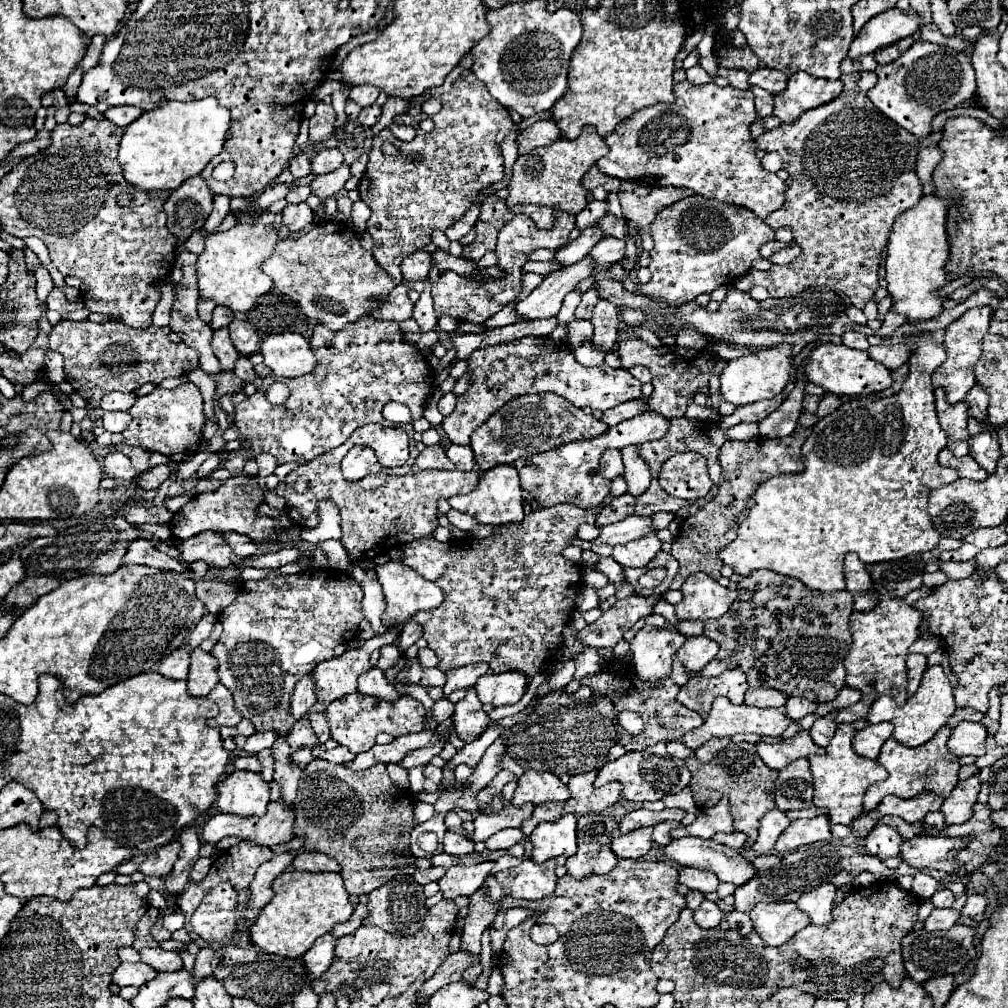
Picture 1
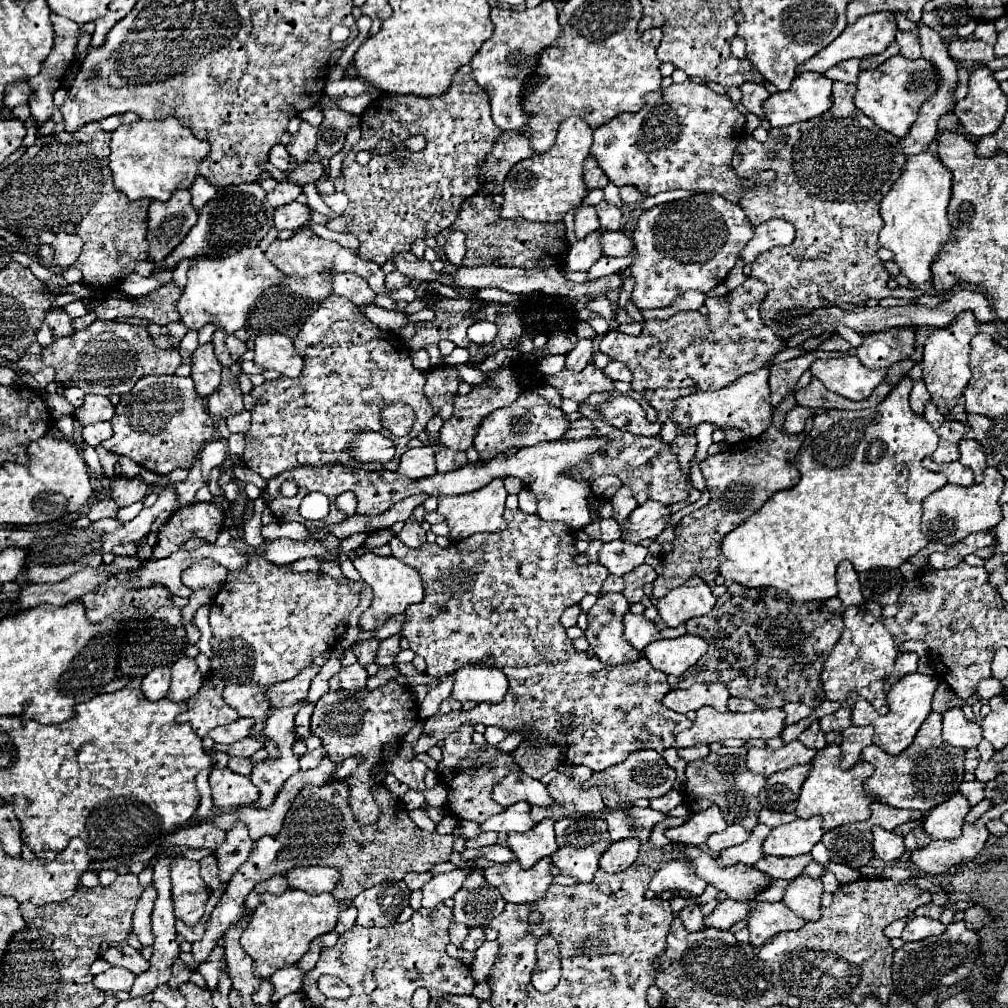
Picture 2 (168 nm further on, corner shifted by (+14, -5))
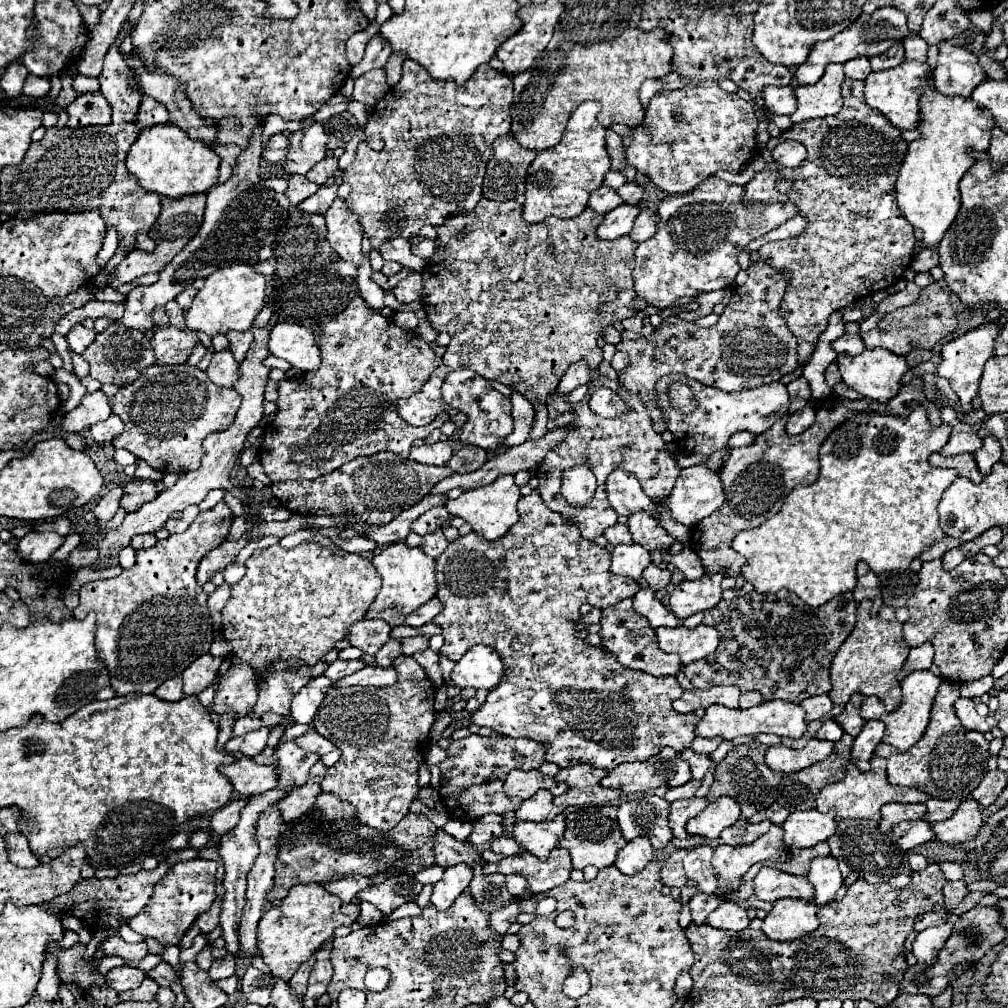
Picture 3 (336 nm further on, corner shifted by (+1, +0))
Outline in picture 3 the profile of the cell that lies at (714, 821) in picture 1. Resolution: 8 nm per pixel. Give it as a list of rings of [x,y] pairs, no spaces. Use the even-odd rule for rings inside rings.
[[[720,796],[718,800],[710,802],[702,814],[694,816],[686,830],[688,834],[698,834],[708,840],[720,838],[722,830],[732,826],[740,818],[740,804],[734,802],[730,796]]]

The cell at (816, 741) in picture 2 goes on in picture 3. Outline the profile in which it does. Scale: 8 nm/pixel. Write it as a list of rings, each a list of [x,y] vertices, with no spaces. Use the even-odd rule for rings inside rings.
[[[826,720],[824,724],[822,724],[822,728],[816,732],[816,738],[818,740],[830,740],[830,742],[838,742],[840,738],[842,738],[842,728],[838,726],[838,722],[834,722],[834,720]]]

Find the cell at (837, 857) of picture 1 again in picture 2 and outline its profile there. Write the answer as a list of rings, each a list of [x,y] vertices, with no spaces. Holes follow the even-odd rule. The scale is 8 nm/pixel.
[[[755,897],[749,899],[749,901],[733,901],[733,899],[719,901],[715,911],[705,919],[705,925],[707,927],[717,927],[717,929],[733,927],[735,923],[739,923],[747,917],[753,901],[755,901]]]

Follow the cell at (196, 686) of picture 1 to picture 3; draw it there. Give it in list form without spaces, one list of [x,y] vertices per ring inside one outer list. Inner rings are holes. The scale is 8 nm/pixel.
[[[202,654],[200,658],[196,658],[182,674],[184,694],[190,696],[190,694],[200,694],[202,690],[206,690],[218,676],[220,664],[222,664],[222,658],[212,654]]]

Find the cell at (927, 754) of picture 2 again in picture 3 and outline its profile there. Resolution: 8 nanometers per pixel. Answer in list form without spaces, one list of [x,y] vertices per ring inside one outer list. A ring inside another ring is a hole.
[[[942,680],[938,694],[934,698],[934,704],[932,704],[928,728],[926,728],[924,736],[908,752],[902,754],[896,748],[892,748],[890,744],[884,744],[884,742],[878,744],[876,754],[884,756],[888,760],[886,772],[888,772],[890,784],[914,786],[914,788],[928,792],[932,798],[942,798],[942,800],[948,800],[948,798],[964,800],[978,786],[978,782],[984,776],[986,762],[990,758],[988,742],[986,742],[984,734],[966,730],[960,724],[960,720],[954,712],[954,700],[960,698],[958,688],[960,688],[960,684]]]

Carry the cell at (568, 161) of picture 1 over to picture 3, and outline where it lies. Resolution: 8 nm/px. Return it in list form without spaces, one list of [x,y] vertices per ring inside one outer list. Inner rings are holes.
[[[598,101],[580,104],[570,114],[560,144],[538,152],[530,164],[526,174],[526,202],[522,214],[528,224],[538,224],[548,216],[578,216],[588,206],[590,194],[602,186],[604,176],[610,170],[610,156],[606,152],[606,128],[597,120],[601,107]]]

